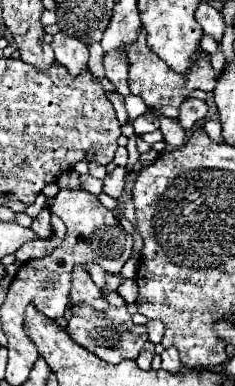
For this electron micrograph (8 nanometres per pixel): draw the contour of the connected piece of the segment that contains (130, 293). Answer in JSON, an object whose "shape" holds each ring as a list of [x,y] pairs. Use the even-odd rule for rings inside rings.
{"shape":[[[124,279],[124,283],[118,287],[116,291],[126,303],[134,303],[138,297],[138,289],[136,289],[136,281],[134,279]]]}

